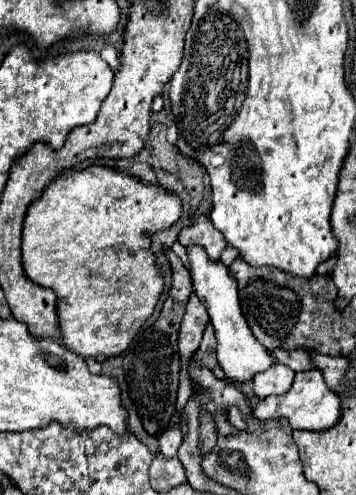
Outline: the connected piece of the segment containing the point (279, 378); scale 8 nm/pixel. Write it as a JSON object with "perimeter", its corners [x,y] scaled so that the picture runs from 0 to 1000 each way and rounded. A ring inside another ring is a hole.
{"perimeter":[[[764,735],[753,747],[713,760],[713,792],[725,804],[758,796],[798,796],[826,768],[826,747],[798,735]]]}

